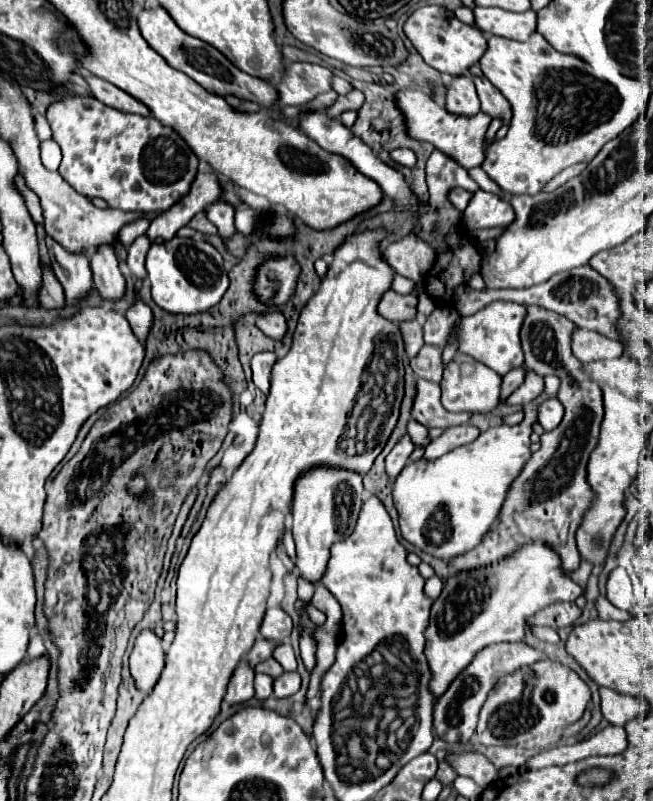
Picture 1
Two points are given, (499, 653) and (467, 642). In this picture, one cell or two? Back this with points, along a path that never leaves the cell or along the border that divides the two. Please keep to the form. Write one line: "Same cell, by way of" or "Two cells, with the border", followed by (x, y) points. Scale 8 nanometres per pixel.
Two cells, with the border (435, 702), (447, 692), (451, 682), (471, 664), (480, 649), (499, 642), (520, 641)

